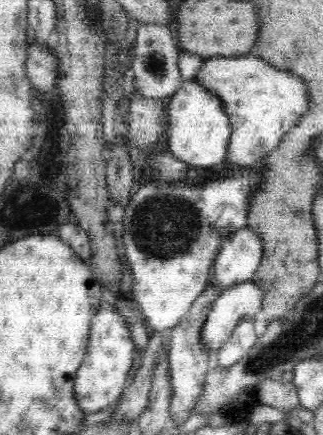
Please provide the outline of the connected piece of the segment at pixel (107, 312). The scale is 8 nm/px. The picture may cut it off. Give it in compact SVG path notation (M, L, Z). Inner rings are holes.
M100 306L90 324L85 358L74 376L73 392L81 412L85 414L99 412L118 402L125 390L125 382L133 364L133 352L135 344L131 339L125 316L115 311L113 307Z

